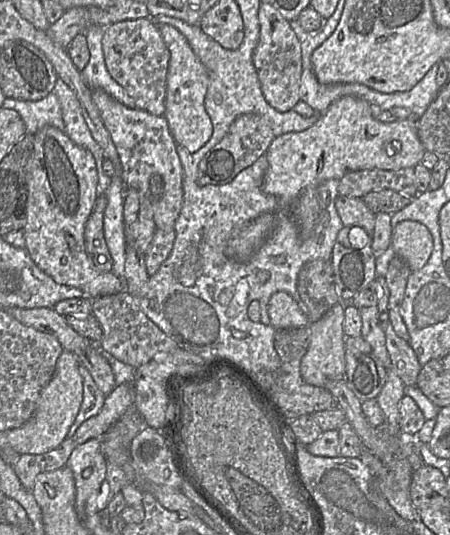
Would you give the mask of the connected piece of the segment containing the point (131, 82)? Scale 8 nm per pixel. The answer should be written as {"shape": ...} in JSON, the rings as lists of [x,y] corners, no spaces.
{"shape":[[[146,17],[109,25],[104,30],[102,48],[109,74],[133,99],[135,108],[164,116],[170,52],[157,24]]]}

